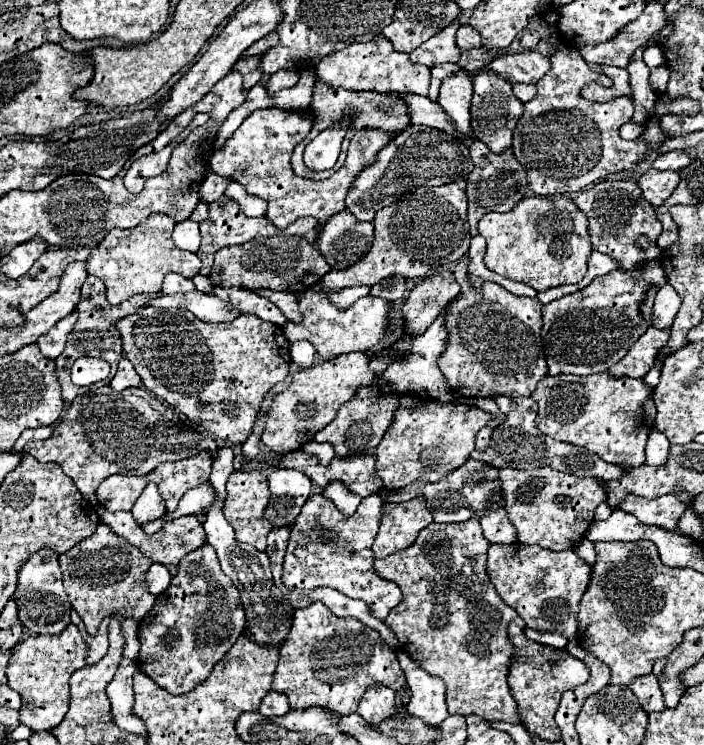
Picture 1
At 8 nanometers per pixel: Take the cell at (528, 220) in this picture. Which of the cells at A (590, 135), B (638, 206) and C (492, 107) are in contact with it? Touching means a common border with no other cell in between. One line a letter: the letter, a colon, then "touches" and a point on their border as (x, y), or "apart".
A: touches (552, 196)
B: touches (587, 222)
C: apart

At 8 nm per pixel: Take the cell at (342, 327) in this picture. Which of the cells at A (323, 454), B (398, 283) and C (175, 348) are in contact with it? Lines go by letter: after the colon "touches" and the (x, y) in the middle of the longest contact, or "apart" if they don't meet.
A: apart
B: touches (380, 297)
C: touches (284, 334)

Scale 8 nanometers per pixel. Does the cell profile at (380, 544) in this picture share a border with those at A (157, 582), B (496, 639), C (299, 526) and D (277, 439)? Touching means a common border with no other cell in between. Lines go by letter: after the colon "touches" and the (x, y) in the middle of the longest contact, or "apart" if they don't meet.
A: apart
B: touches (406, 546)
C: touches (377, 531)
D: apart

